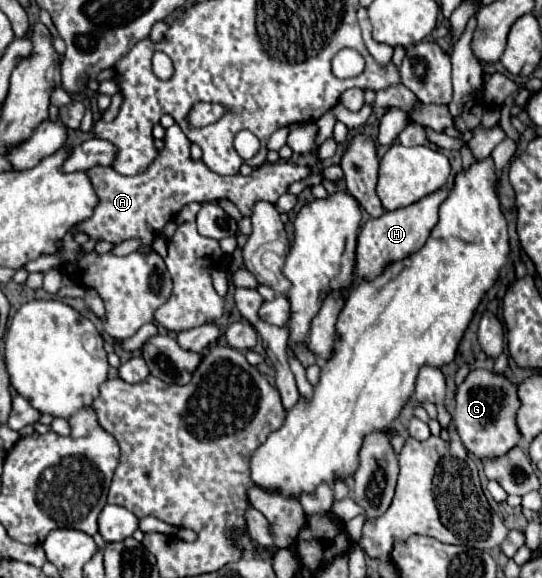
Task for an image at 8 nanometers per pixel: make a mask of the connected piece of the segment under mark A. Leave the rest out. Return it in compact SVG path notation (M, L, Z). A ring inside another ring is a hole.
M173 125L165 131L163 149L159 149L159 155L153 159L153 163L139 175L123 177L115 173L111 167L95 167L89 169L89 181L93 183L93 189L99 197L99 203L95 205L95 211L89 219L77 223L71 233L85 233L93 241L107 241L107 243L123 243L127 239L139 239L141 245L149 247L157 233L191 201L215 201L221 197L231 199L241 215L251 215L251 207L257 199L275 203L279 195L287 191L287 187L295 181L305 179L309 173L309 165L295 165L291 161L277 161L277 163L263 163L259 169L253 169L251 175L229 175L223 177L211 169L203 161L193 161L189 155L191 141L185 137L185 133L179 129L179 125Z

